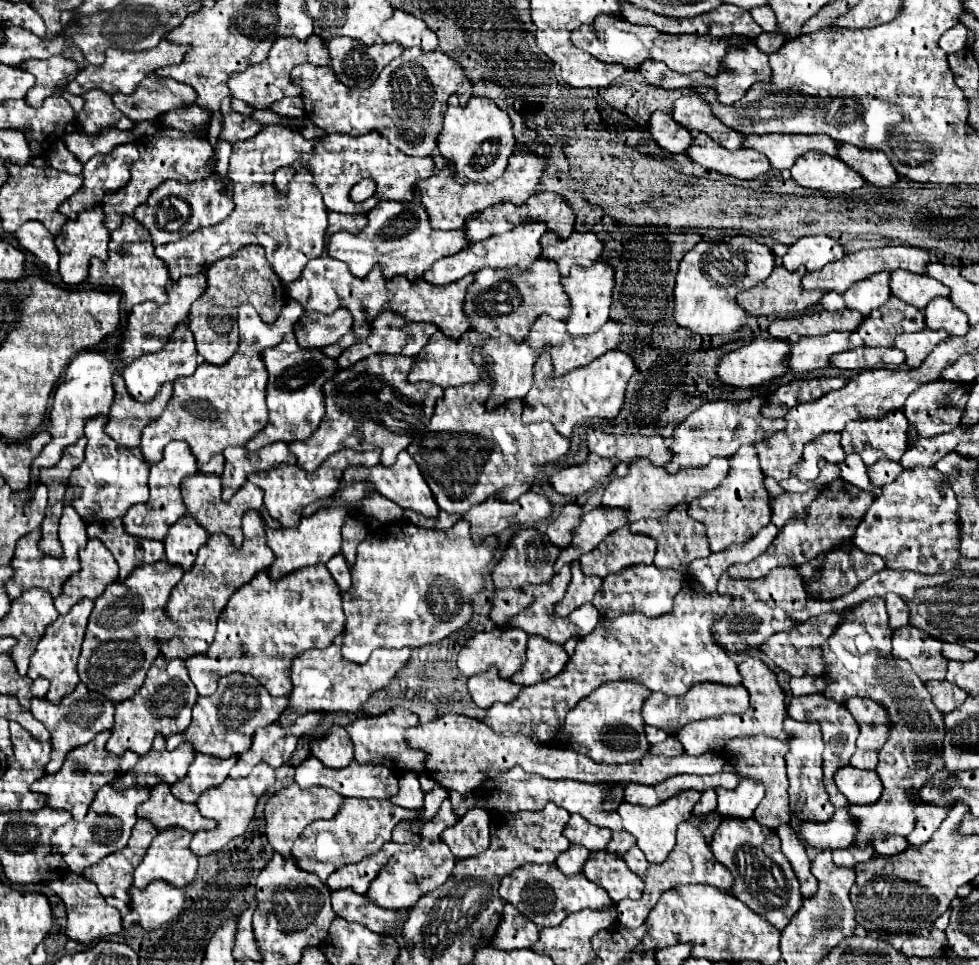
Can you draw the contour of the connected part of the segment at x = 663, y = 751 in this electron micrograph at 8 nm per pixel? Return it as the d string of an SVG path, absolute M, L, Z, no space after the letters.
M670 736L668 740L650 746L648 754L654 754L654 756L660 754L660 756L668 756L668 758L672 758L672 756L680 756L680 754L682 754L682 746L680 746L680 742L678 742L674 736Z

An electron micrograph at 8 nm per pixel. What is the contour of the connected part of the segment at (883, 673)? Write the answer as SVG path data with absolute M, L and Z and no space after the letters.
M870 598L868 602L862 602L860 606L854 606L852 610L848 610L842 622L838 624L838 628L834 630L834 634L828 638L828 642L822 644L822 658L824 658L822 676L826 678L826 688L822 696L832 698L840 704L844 704L852 696L870 698L876 704L880 704L888 712L888 718L890 718L890 738L886 740L884 748L878 752L880 762L876 766L876 772L878 776L882 776L882 784L884 784L882 798L870 806L852 806L852 814L860 818L860 834L856 836L856 842L854 842L858 846L870 844L870 838L876 832L888 832L888 834L900 834L900 836L910 834L916 824L914 806L920 804L920 800L914 802L914 790L920 790L924 784L928 784L928 770L932 774L944 770L944 760L936 756L920 756L920 740L918 740L918 746L914 740L916 734L920 732L942 732L944 734L944 714L934 706L930 692L926 690L924 682L916 676L912 666L906 660L896 660L892 656L892 634L894 630L888 626L888 612L886 612L884 598Z

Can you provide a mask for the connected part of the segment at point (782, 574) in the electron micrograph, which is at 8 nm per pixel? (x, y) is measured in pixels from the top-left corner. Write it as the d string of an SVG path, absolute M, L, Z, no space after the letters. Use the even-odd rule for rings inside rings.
M776 568L758 580L738 580L724 572L718 578L718 594L730 594L732 598L740 598L746 604L762 600L782 608L788 614L804 610L808 602L802 576L794 568Z

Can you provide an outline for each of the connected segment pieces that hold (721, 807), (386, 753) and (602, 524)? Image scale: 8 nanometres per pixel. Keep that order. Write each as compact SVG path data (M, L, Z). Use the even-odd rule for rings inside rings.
M740 778L738 786L734 790L720 790L716 788L718 794L718 808L716 812L720 816L734 816L734 818L750 818L764 798L764 786L762 782L750 780L750 778Z
M392 708L380 716L358 718L346 726L350 740L354 744L354 758L360 764L384 764L396 772L400 770L414 770L416 774L424 774L424 754L408 748L404 742L404 730L416 726L418 718L406 708Z
M598 506L590 512L584 512L580 524L572 532L570 546L560 552L554 564L554 574L558 574L564 564L570 564L582 554L592 552L610 532L618 530L624 524L624 510L604 510L604 506Z

